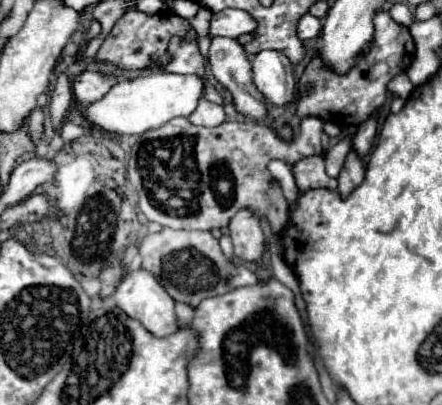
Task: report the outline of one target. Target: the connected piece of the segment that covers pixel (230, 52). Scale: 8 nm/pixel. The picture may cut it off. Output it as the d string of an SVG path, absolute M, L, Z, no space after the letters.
M213 38L209 48L209 66L213 76L233 94L237 112L255 120L265 116L265 98L253 84L251 62L237 40Z

